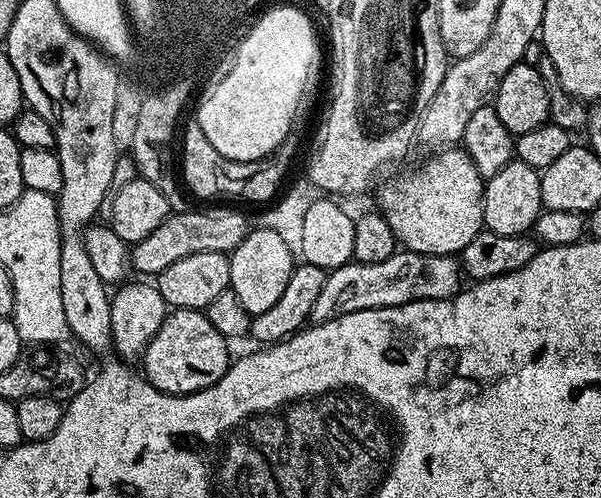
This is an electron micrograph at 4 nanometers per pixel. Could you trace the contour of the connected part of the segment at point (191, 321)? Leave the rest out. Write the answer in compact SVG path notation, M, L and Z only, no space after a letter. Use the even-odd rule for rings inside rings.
M172 309L164 318L158 335L150 339L142 358L143 376L163 393L202 391L222 379L230 364L229 338L223 337L210 323L207 312L198 309Z

